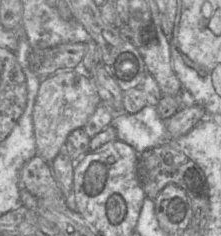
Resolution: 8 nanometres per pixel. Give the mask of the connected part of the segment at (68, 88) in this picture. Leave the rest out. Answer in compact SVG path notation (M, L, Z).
M80 69L58 71L43 78L32 114L37 154L51 163L64 147L68 135L77 128L83 128L100 103L92 79Z

